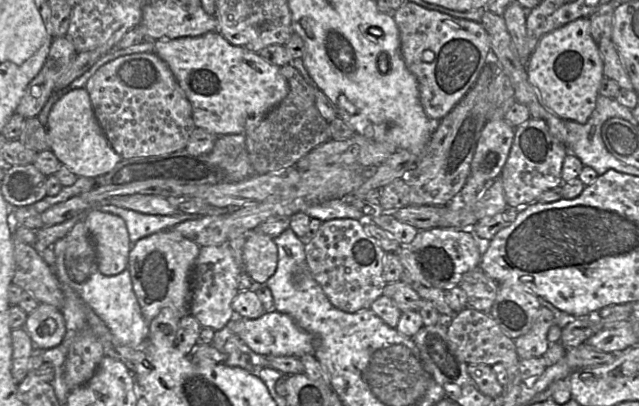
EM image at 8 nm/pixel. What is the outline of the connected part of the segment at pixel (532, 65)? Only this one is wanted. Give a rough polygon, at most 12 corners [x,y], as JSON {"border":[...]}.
{"border":[[590,20],[544,35],[526,65],[542,104],[585,124],[603,61]]}

